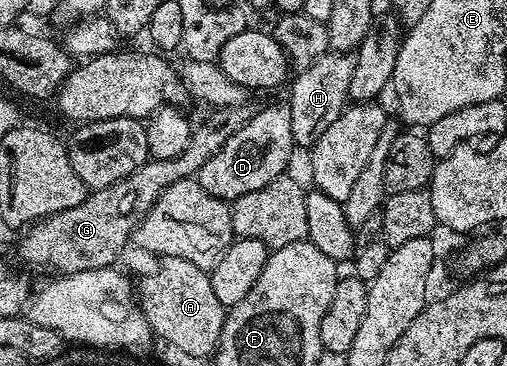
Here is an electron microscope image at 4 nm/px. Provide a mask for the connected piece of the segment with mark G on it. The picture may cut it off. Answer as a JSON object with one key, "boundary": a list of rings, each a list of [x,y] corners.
{"boundary":[[[250,103],[236,108],[214,109],[204,124],[196,123],[191,130],[189,146],[177,154],[177,158],[164,160],[148,159],[136,172],[129,174],[113,186],[96,188],[77,206],[61,210],[43,220],[36,220],[22,233],[19,240],[19,256],[31,268],[52,268],[55,274],[80,272],[81,270],[101,270],[110,268],[115,259],[132,243],[135,225],[144,212],[155,204],[155,199],[173,182],[198,177],[201,166],[229,142],[229,138],[241,126],[249,122],[253,115]]]}

